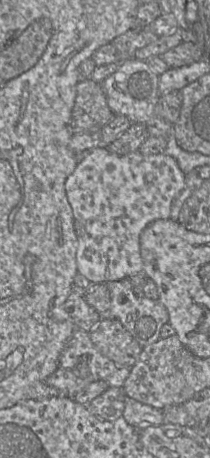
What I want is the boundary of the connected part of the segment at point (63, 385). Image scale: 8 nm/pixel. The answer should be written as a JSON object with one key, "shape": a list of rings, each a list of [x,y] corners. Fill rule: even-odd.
{"shape":[[[75,329],[59,358],[59,364],[46,383],[56,389],[60,395],[74,398],[75,394],[88,384],[103,380],[109,387],[121,387],[130,373],[130,368],[119,367],[112,360],[102,355],[90,339],[89,333]]]}

